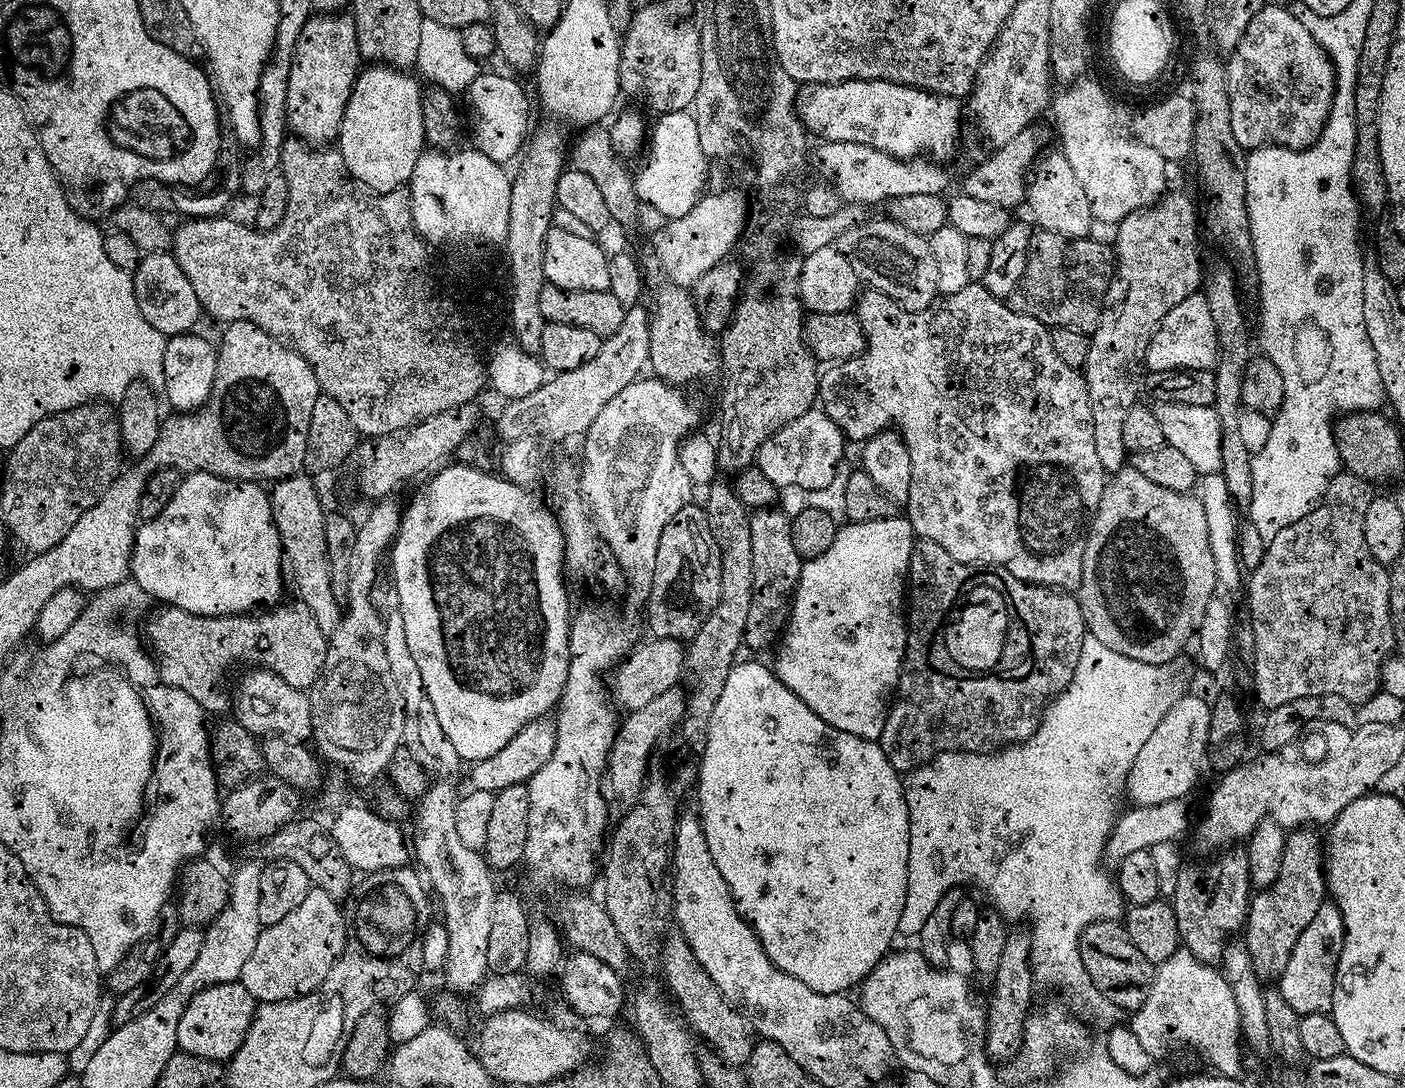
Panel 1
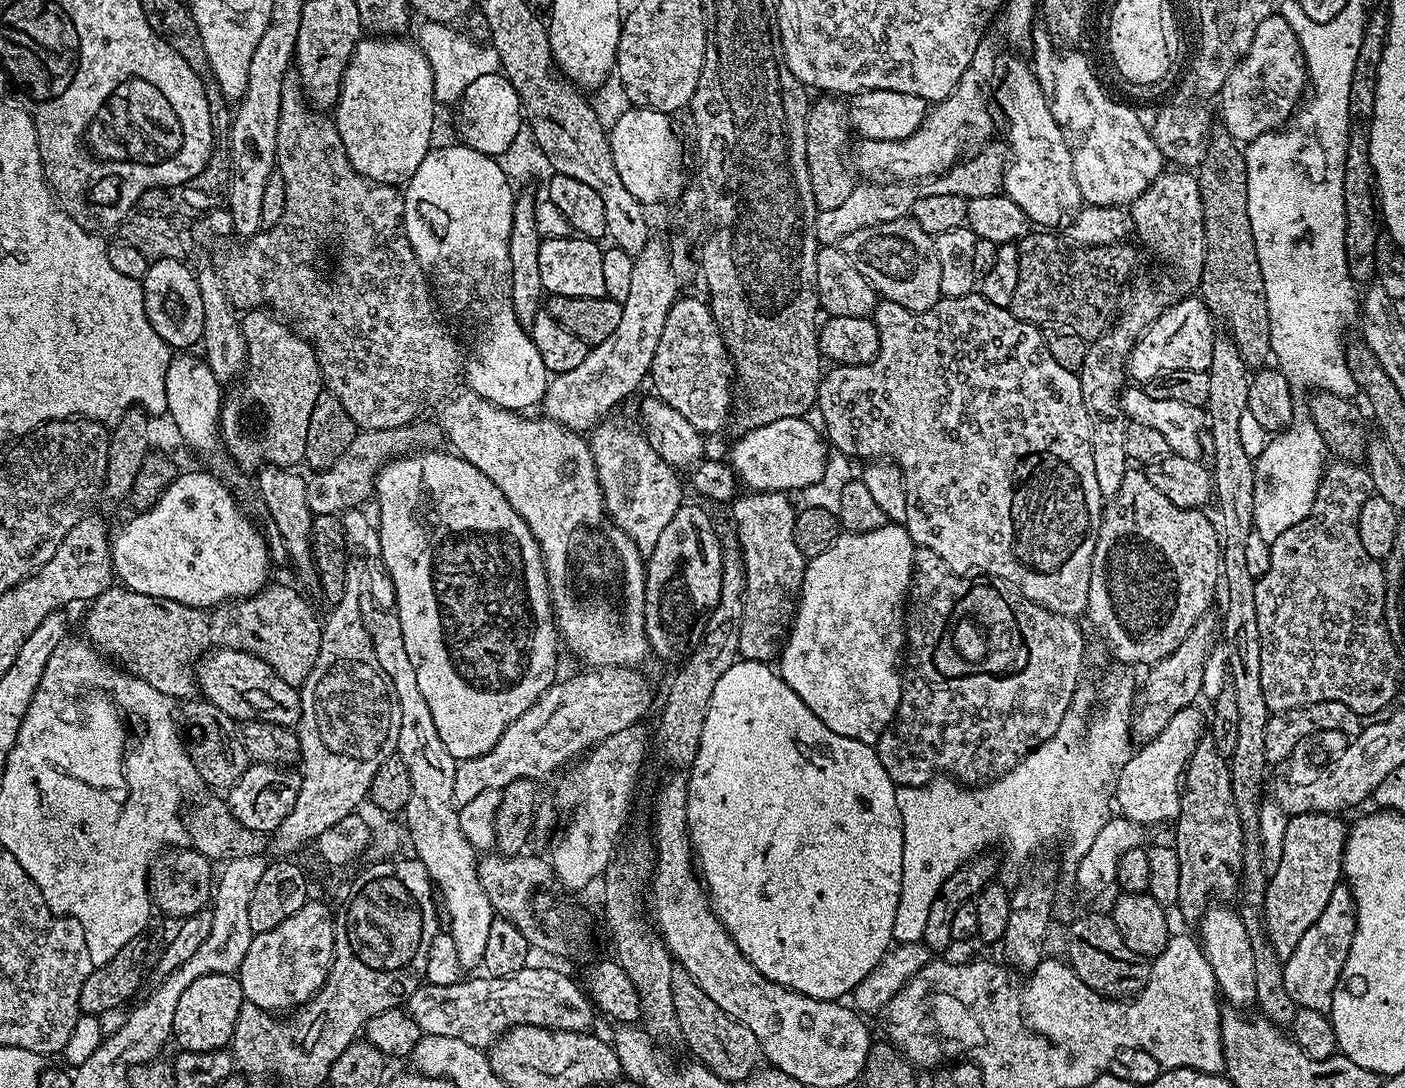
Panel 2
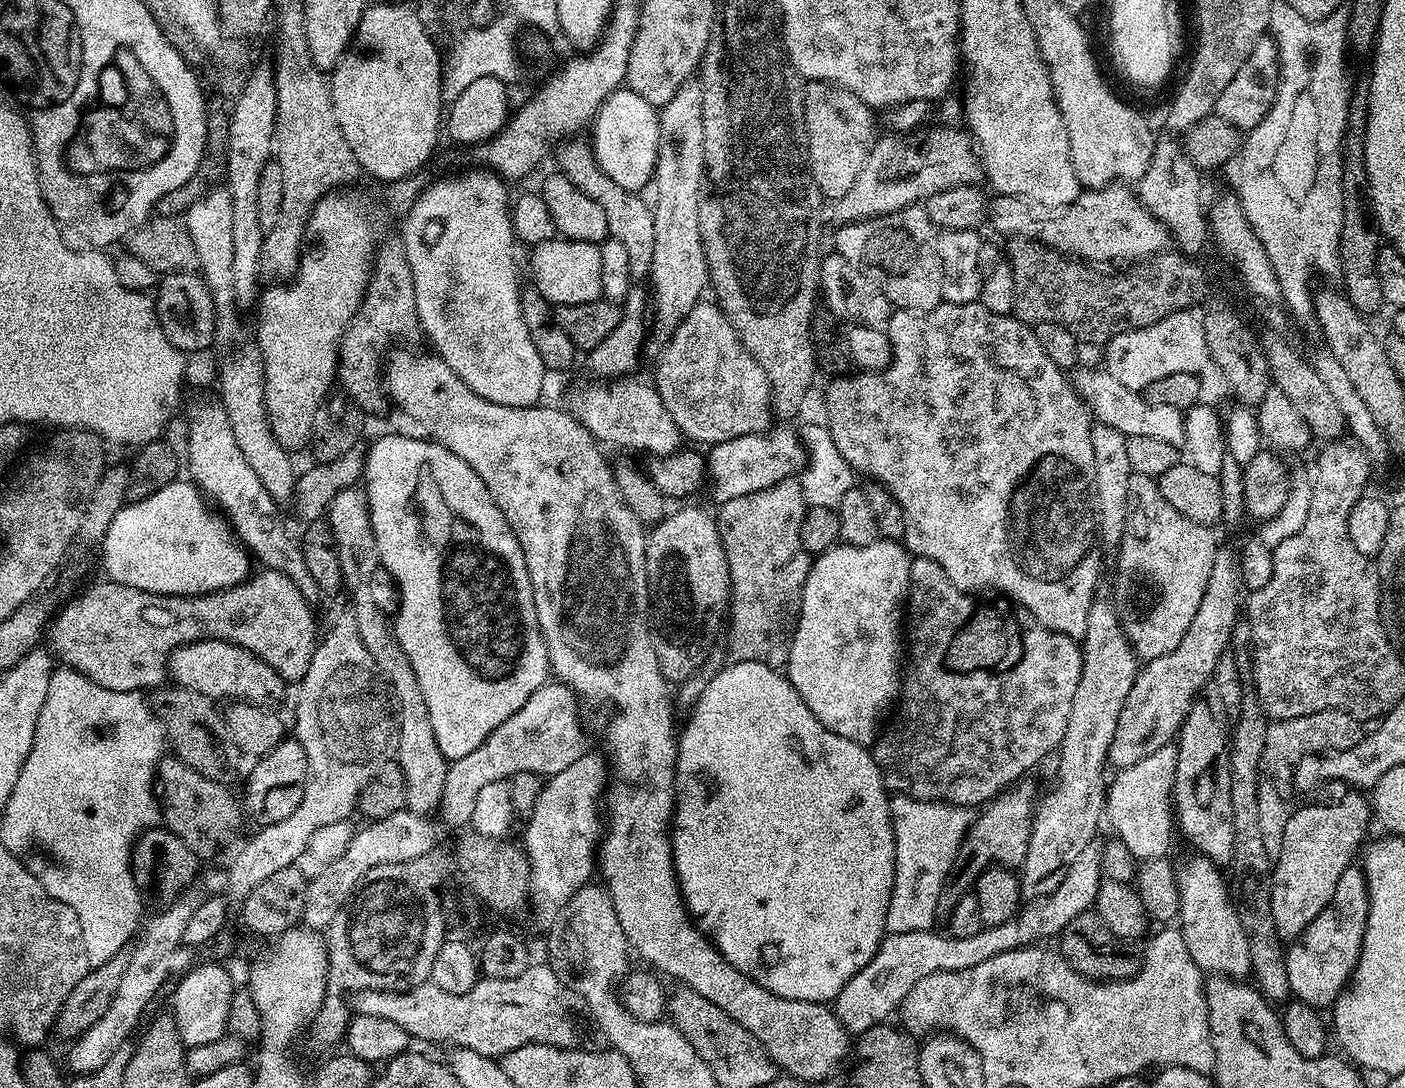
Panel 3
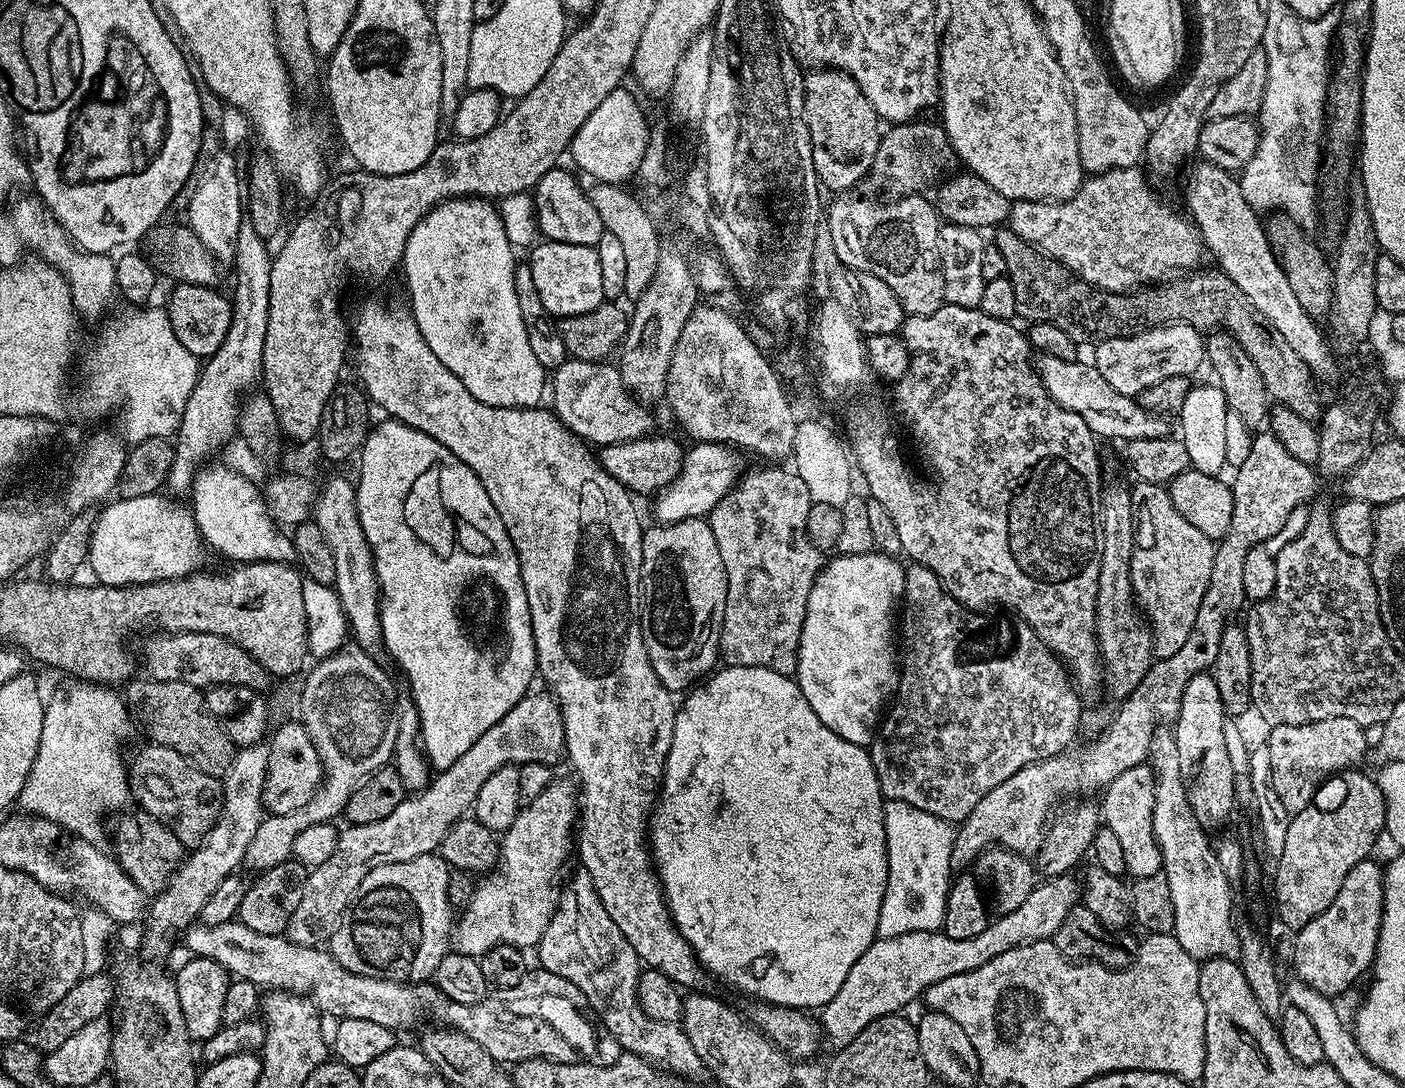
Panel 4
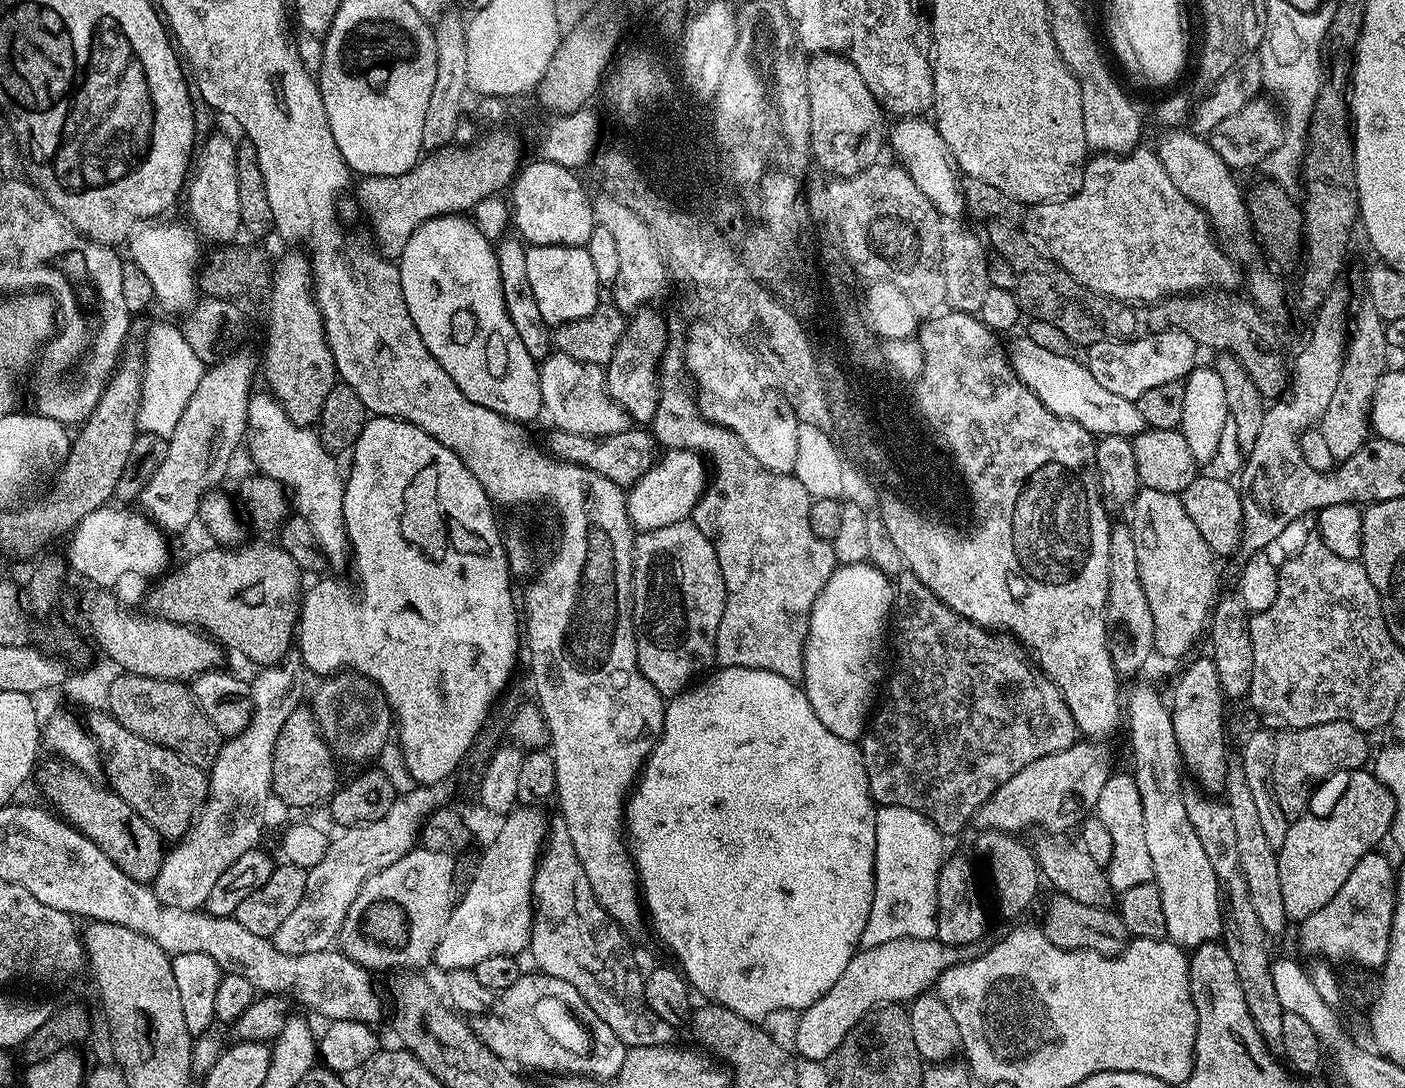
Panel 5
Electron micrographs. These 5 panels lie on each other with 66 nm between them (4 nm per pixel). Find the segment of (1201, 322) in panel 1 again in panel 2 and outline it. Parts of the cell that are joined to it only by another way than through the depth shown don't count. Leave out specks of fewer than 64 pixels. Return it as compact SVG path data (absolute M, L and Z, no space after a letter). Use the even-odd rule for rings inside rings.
M1193 294L1173 304L1140 335L1140 341L1128 355L1126 372L1133 381L1143 382L1158 378L1165 372L1198 370L1207 372L1212 357L1212 324L1214 317L1199 295Z

